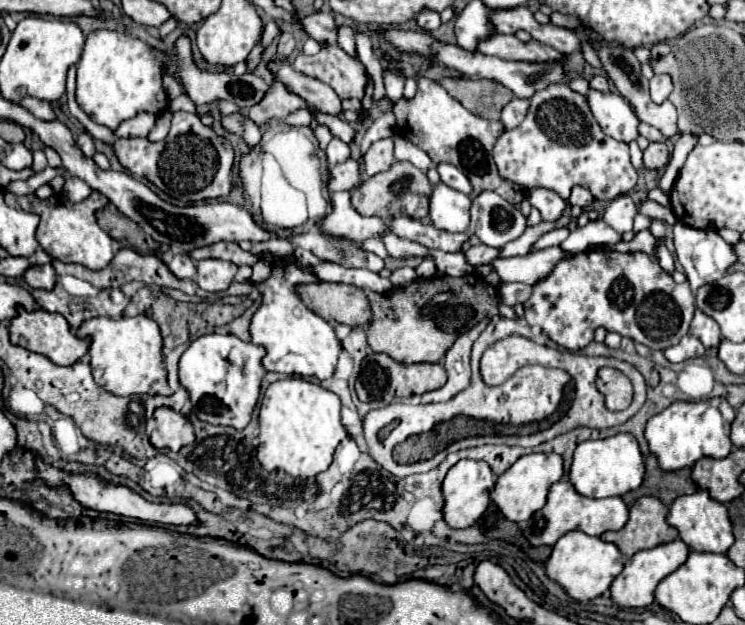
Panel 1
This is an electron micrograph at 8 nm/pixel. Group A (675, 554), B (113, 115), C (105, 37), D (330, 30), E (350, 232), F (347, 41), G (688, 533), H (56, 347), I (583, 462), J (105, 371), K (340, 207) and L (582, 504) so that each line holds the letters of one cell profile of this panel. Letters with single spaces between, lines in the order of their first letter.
A
B C
D
E K
F
G
H
I
J
L

